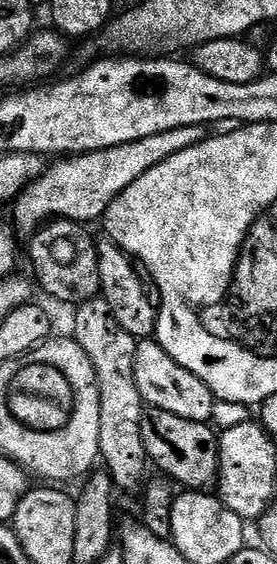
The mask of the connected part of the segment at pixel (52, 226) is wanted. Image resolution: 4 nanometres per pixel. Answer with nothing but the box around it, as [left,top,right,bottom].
[30,219,101,306]

